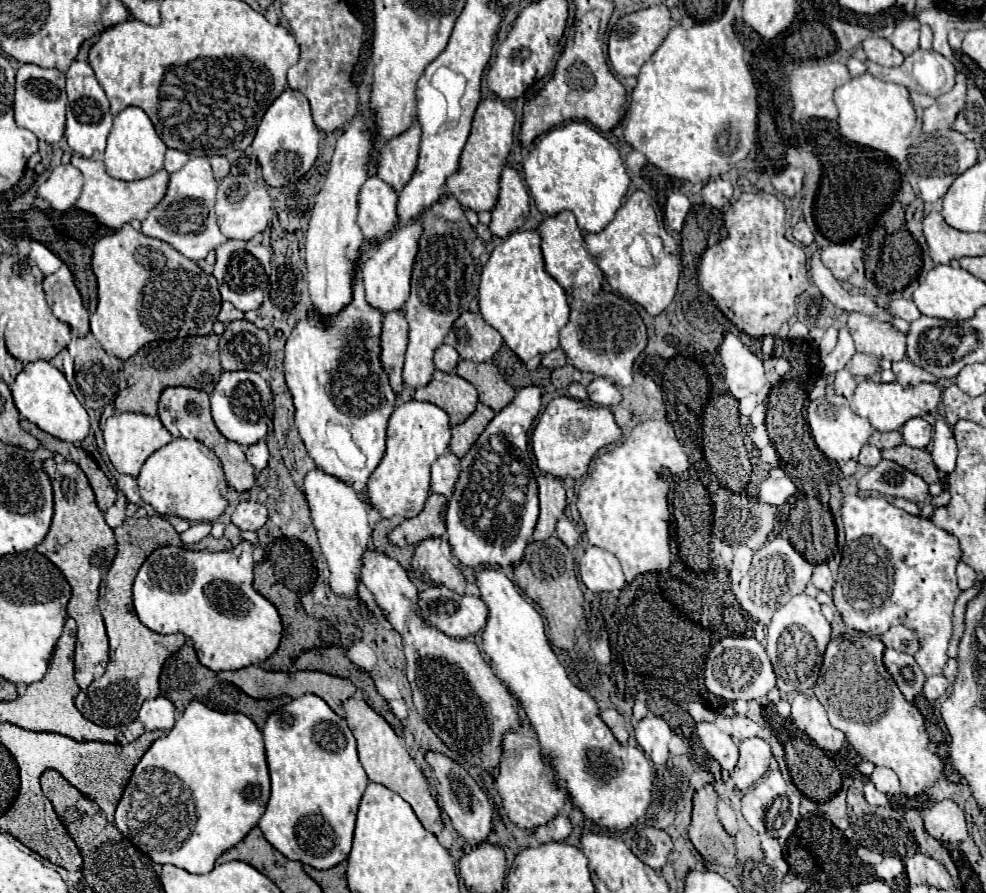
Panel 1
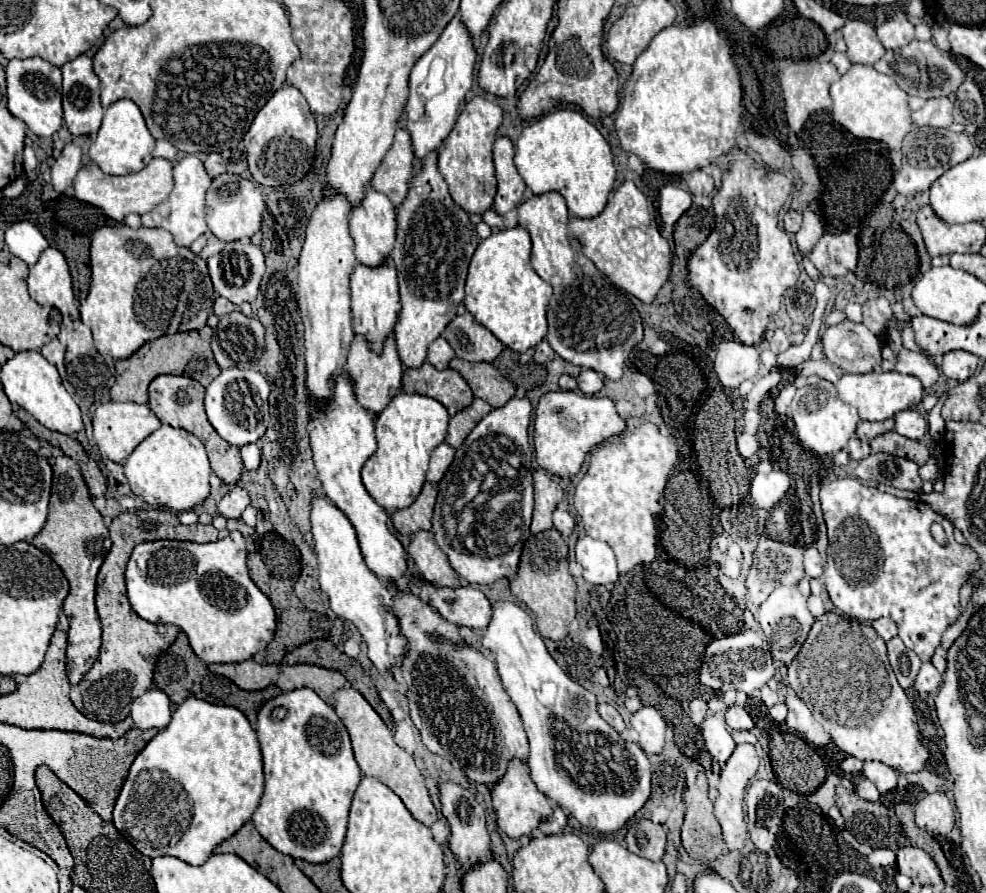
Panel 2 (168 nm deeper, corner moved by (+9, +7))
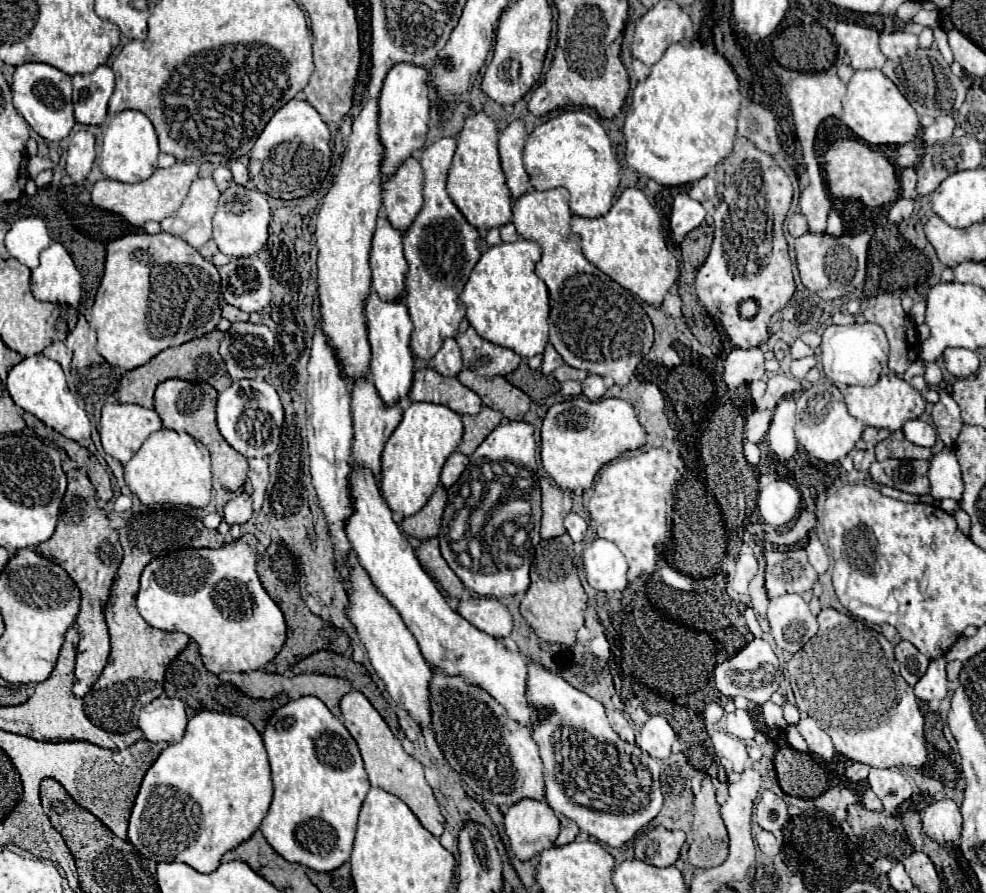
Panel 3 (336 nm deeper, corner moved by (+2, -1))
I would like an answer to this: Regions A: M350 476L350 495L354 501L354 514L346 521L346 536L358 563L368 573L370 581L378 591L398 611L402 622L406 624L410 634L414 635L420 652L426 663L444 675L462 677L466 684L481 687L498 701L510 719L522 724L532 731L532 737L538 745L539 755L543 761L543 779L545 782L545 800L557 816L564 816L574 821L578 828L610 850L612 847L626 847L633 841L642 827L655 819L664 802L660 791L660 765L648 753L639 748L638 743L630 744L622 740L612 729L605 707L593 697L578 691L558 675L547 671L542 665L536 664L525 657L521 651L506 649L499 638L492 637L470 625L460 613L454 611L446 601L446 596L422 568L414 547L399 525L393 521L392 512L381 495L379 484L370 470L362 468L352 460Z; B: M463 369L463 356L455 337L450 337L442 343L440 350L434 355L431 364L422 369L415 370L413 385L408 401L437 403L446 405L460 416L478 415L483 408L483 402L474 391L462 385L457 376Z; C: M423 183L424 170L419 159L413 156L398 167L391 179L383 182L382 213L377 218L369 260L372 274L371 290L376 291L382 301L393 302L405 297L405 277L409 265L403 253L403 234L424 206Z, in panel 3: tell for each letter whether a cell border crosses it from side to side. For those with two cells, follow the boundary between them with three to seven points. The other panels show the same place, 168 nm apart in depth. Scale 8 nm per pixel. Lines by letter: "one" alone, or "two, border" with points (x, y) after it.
A: two, border (528, 659), (526, 663), (526, 697), (537, 707), (546, 708), (550, 712), (532, 730)
B: two, border (431, 364), (440, 374), (456, 377)
C: two, border (382, 213), (391, 224), (402, 234)

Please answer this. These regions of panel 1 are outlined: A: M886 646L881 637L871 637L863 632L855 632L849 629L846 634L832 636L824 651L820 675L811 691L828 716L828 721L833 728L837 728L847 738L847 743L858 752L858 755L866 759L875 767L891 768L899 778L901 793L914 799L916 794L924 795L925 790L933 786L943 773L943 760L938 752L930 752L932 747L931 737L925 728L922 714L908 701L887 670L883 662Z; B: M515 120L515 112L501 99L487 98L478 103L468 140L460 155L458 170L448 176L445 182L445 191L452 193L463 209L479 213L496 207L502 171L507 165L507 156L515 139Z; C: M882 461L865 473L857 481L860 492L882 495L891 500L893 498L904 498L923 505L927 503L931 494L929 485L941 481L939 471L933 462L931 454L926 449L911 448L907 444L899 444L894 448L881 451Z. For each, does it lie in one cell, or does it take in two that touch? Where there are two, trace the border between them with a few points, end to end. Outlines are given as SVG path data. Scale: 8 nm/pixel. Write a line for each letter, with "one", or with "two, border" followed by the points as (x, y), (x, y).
A: one
B: one
C: two, border (883, 459), (895, 461), (917, 473), (928, 485)

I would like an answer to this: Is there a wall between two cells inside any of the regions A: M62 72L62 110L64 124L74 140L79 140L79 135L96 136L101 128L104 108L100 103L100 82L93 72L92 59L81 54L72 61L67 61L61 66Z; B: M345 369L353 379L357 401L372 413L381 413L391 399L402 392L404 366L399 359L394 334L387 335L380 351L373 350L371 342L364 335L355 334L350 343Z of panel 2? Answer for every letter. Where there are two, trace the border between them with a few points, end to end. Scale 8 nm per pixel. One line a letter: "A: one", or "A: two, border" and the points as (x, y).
A: one
B: one

